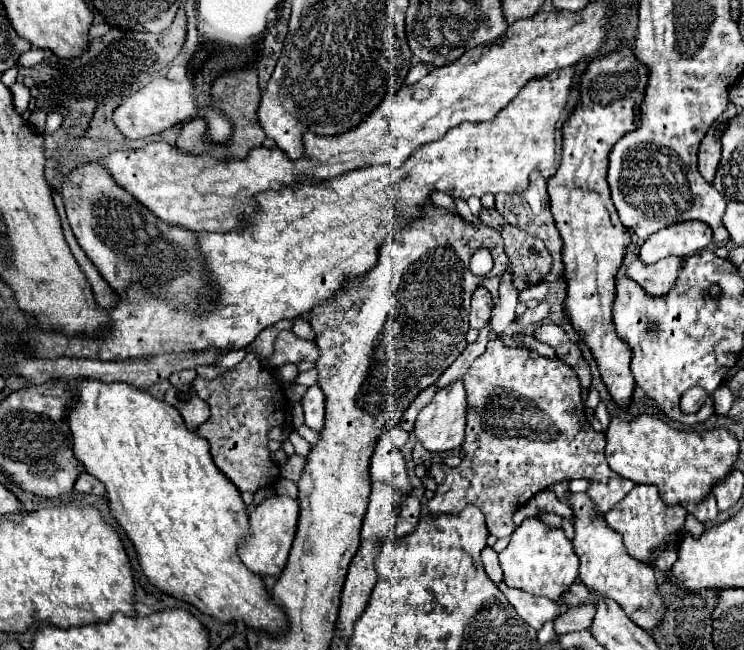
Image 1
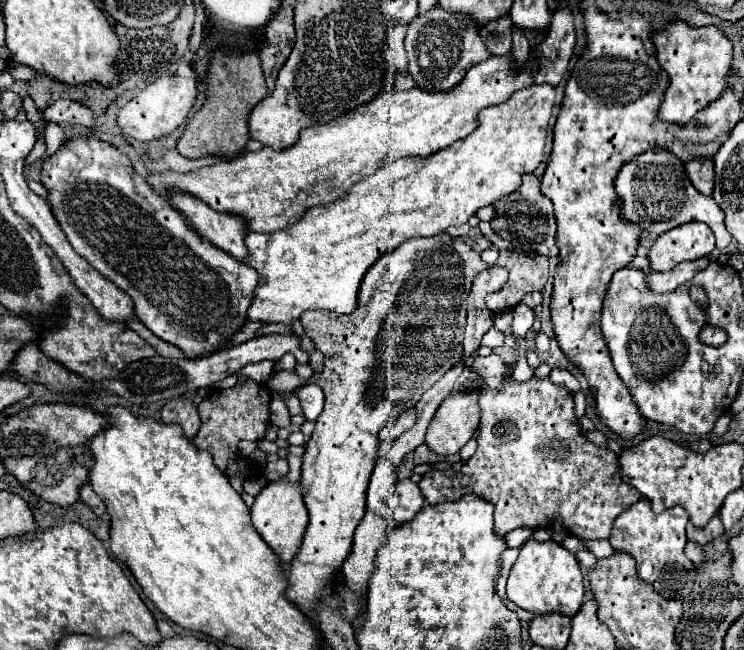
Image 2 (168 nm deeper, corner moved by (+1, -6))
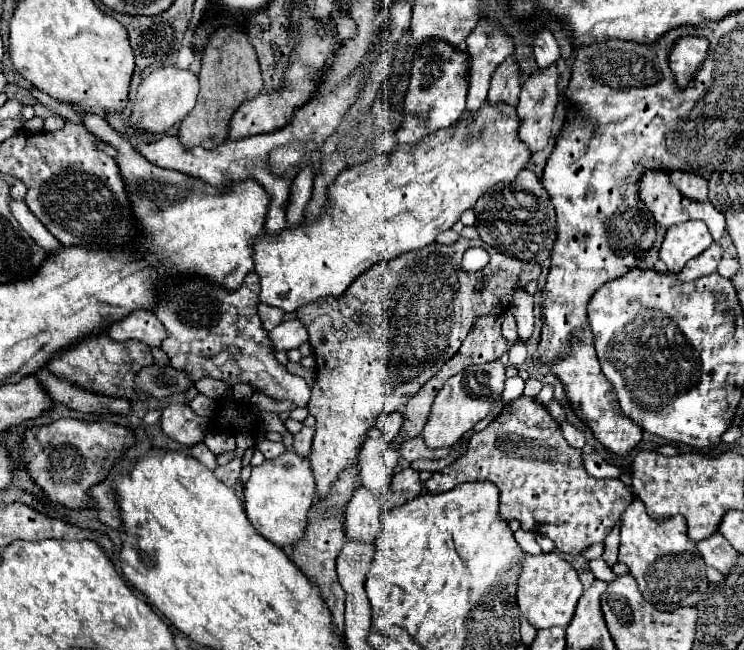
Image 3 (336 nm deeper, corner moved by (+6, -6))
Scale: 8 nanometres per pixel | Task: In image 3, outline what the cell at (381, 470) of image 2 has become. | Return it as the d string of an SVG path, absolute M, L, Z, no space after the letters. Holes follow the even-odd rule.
M356 487L350 503L346 505L346 535L374 543L378 533L380 533L380 515L382 515L382 501L380 497L374 497L364 487Z

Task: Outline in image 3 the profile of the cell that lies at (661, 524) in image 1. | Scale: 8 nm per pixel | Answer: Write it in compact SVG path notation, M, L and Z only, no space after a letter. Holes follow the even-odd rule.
M634 499L620 517L618 561L628 565L644 599L660 611L672 611L684 605L694 607L708 589L704 571L706 563L686 535L686 519L682 515L674 515L670 519L654 521L638 499Z

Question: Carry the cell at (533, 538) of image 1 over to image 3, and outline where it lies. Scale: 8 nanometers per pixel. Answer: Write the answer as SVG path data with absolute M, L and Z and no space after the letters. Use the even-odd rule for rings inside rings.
M526 553L520 561L520 575L518 575L518 589L516 589L516 603L522 615L536 627L566 627L572 621L576 603L582 595L582 583L578 579L576 569L560 557L560 553L540 553L530 555Z

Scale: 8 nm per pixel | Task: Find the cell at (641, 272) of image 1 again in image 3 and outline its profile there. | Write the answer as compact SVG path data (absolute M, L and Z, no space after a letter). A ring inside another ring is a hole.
M714 243L712 247L706 249L706 253L702 253L698 259L686 263L686 269L682 269L682 273L678 273L678 279L680 281L694 281L698 277L704 277L704 275L710 275L716 271L718 267L718 261L722 257L722 249Z

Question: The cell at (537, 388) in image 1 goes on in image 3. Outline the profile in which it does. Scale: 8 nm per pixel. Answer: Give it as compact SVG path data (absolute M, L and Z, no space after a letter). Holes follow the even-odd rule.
M520 395L518 399L510 401L506 405L506 417L496 417L484 431L474 433L468 441L466 453L442 471L432 473L432 477L424 485L428 493L444 493L466 481L492 481L500 489L500 517L504 521L520 521L520 527L524 531L550 537L560 553L570 555L578 555L584 547L604 541L620 519L620 515L634 501L632 487L624 485L620 479L592 477L584 467L582 451L568 445L560 431L560 425L552 419L548 409L540 401L526 395Z

